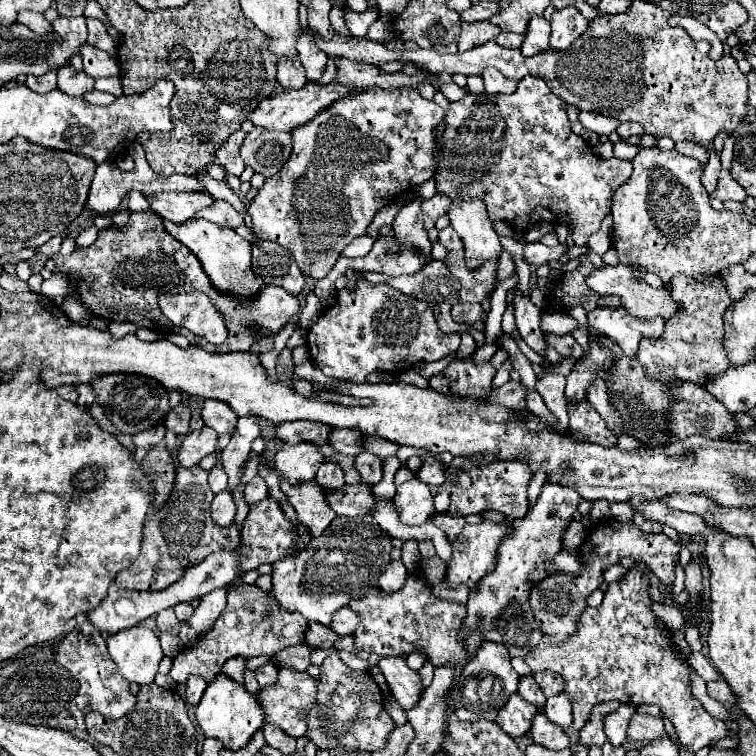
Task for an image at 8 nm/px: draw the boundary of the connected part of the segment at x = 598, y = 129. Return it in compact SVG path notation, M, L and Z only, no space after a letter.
M579 112L579 122L595 134L611 134L619 126L619 122L615 118L595 114L595 112Z

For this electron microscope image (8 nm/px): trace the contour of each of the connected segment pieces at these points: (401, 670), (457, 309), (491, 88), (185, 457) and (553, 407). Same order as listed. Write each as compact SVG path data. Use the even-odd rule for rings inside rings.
M385 656L379 660L379 670L385 676L391 694L401 704L401 708L407 710L419 700L423 692L421 676L415 670L411 670L403 658Z
M455 304L451 308L451 316L455 322L477 322L485 320L487 312L483 310L481 304Z
M485 68L483 80L487 94L513 94L517 90L517 82L505 78L497 68Z
M205 426L201 428L201 432L195 430L181 440L179 450L177 450L177 460L179 460L179 466L191 468L199 464L203 456L213 454L213 452L217 452L217 434Z
M533 364L533 370L541 376L541 380L537 380L537 392L541 394L545 406L557 420L555 426L551 428L565 436L567 426L569 426L567 404L565 404L565 376L549 376L539 364Z

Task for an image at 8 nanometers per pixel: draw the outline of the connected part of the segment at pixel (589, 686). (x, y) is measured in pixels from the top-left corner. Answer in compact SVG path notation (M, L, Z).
M637 562L629 574L609 584L609 590L605 592L603 604L599 608L587 606L581 614L581 622L577 624L577 632L569 636L563 644L553 646L549 636L543 636L539 646L533 648L523 660L529 664L531 670L553 670L563 676L565 680L565 694L569 696L573 704L573 728L581 730L585 722L589 720L591 708L605 700L619 700L627 704L657 704L675 726L679 742L689 750L697 752L705 746L711 746L713 742L727 738L729 728L725 722L713 718L705 712L705 708L691 696L691 682L689 682L689 666L683 664L679 658L679 652L673 648L673 640L665 636L665 628L655 628L655 614L651 612L651 596L649 596L649 568L643 562Z

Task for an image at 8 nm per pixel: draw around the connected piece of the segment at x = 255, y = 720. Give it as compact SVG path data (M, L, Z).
M217 674L217 678L205 688L201 702L195 706L195 720L205 738L219 738L223 748L235 752L249 744L253 734L263 726L263 712L255 694L249 694L243 684Z

